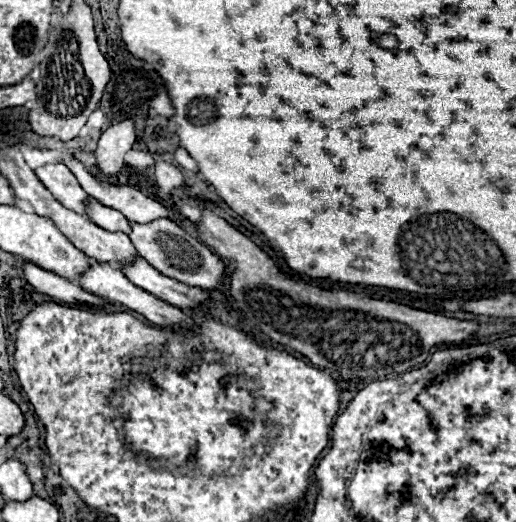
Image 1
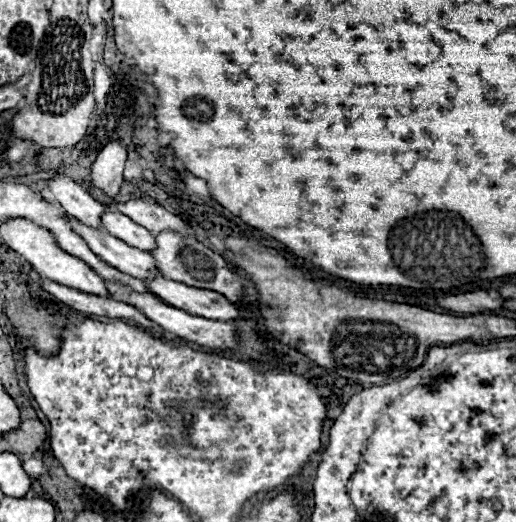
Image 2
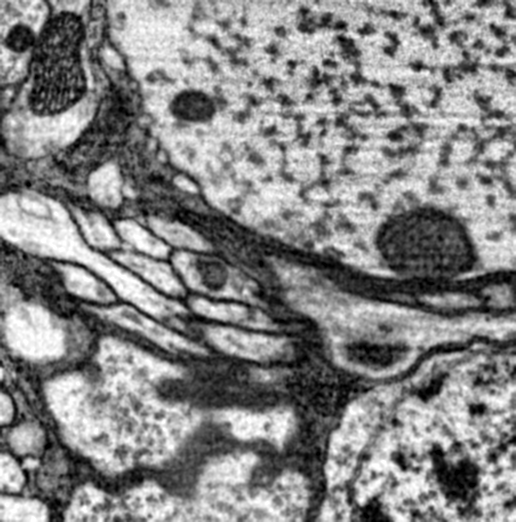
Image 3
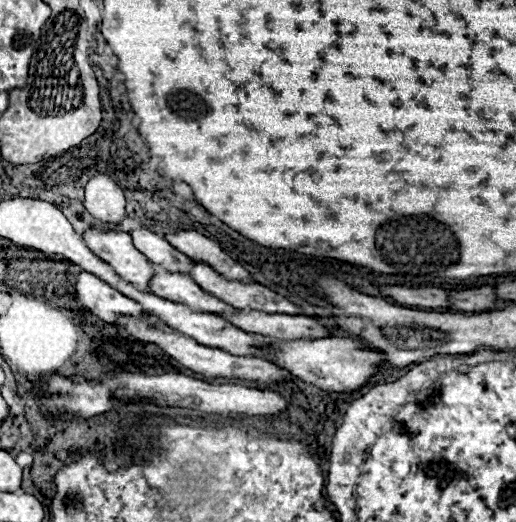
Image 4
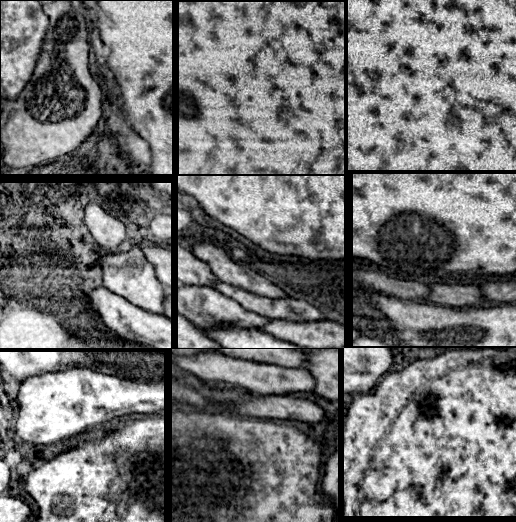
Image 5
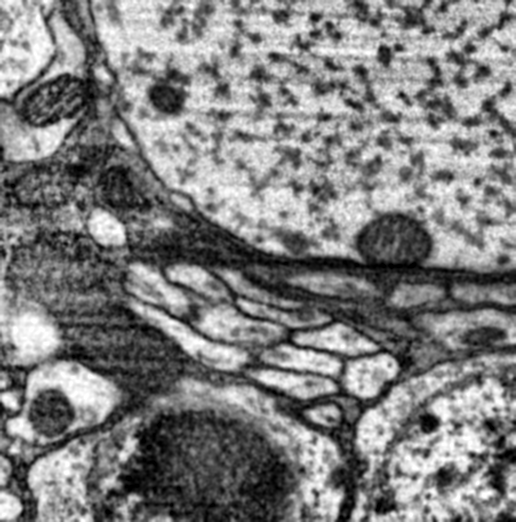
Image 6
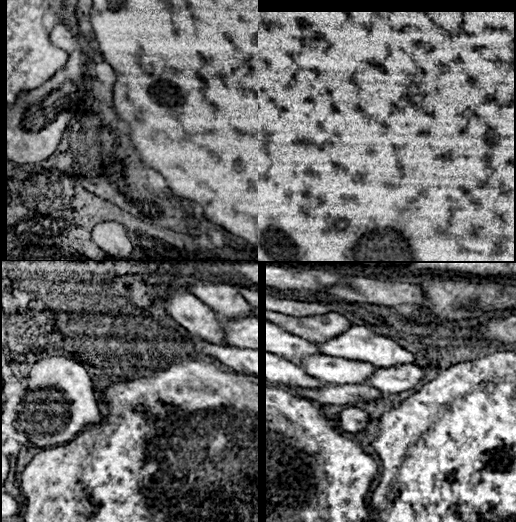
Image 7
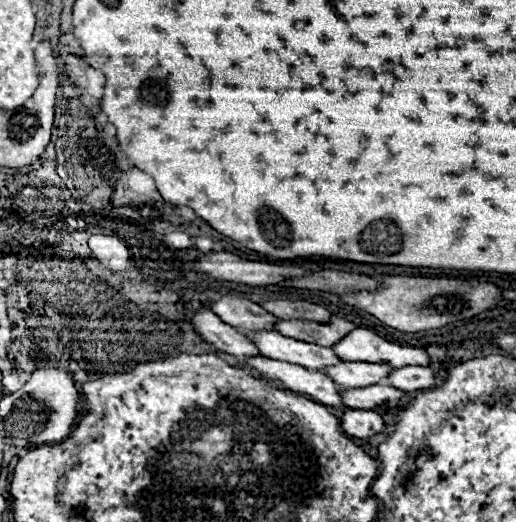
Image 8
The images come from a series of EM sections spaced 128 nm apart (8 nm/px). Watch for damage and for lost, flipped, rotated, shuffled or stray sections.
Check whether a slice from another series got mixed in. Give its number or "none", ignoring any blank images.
none

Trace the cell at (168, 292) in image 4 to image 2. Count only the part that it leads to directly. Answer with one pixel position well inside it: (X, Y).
(134, 262)

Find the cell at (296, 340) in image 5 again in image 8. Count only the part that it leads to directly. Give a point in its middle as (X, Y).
(363, 345)

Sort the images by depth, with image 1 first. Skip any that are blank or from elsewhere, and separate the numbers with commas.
1, 2, 3, 4, 5, 6, 7, 8

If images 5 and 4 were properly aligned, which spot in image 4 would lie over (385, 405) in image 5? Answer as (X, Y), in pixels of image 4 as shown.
(385, 412)

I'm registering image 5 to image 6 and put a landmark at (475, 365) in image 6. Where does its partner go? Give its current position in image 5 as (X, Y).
(475, 358)

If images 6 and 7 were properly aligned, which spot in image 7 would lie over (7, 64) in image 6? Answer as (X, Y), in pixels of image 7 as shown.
(14, 63)

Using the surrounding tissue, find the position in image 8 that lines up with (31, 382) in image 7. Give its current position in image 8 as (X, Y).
(30, 382)

